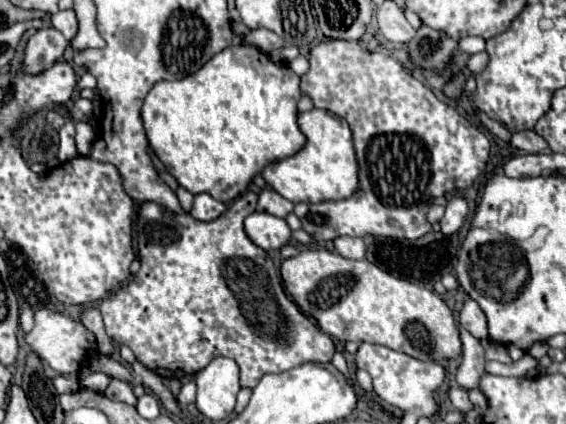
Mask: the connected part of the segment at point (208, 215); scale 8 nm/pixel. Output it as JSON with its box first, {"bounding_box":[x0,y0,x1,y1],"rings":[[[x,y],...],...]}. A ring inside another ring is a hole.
{"bounding_box":[191,193,227,221],"rings":[[[199,193],[199,195],[195,195],[195,203],[193,203],[193,209],[191,209],[191,215],[195,219],[199,219],[199,221],[213,221],[225,209],[227,209],[225,203],[213,199],[209,193]]]}

